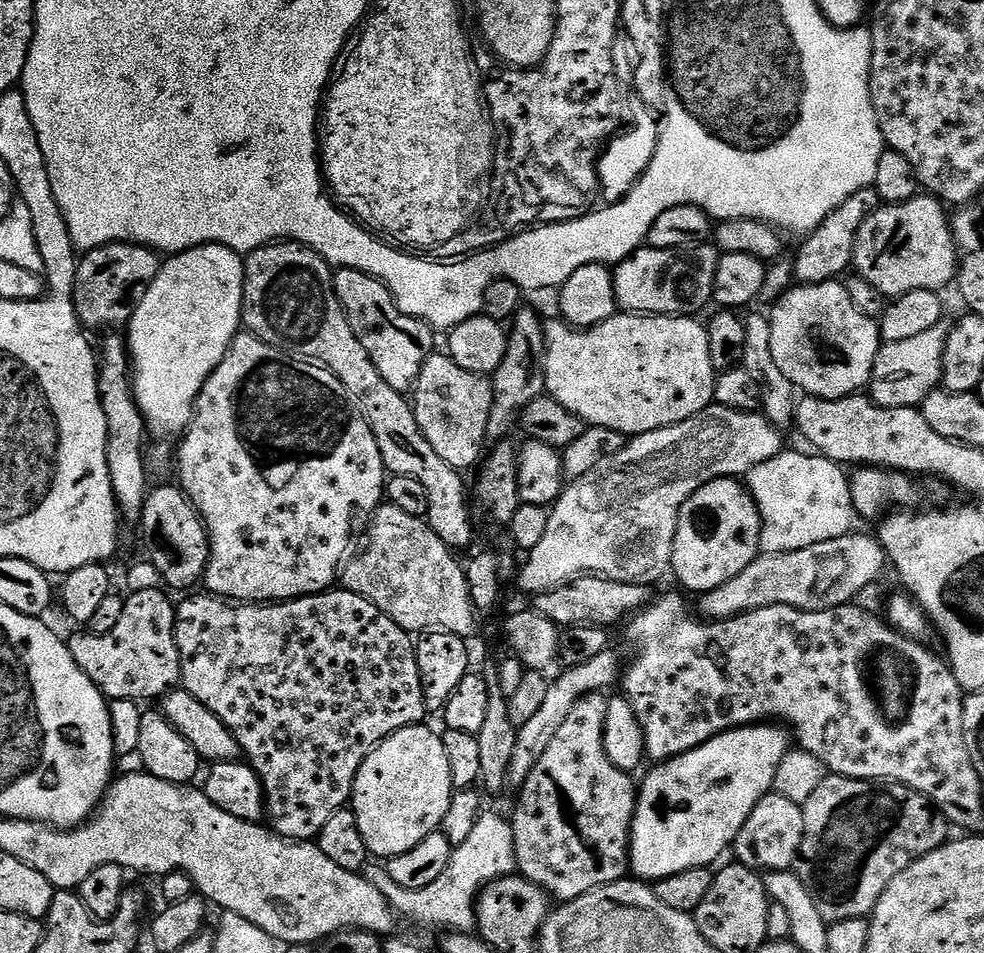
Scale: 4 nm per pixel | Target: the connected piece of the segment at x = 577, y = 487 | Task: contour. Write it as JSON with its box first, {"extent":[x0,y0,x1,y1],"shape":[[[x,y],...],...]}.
{"extent":[520,402,782,594],"shape":[[[713,402],[707,408],[703,408],[698,414],[694,414],[694,418],[686,418],[686,422],[678,422],[674,426],[666,426],[665,428],[659,428],[641,436],[631,437],[625,443],[624,448],[618,450],[618,454],[614,454],[614,458],[606,458],[606,462],[594,466],[594,470],[590,470],[590,474],[582,474],[582,478],[571,481],[565,487],[564,491],[561,492],[560,499],[551,505],[548,513],[550,522],[546,526],[546,534],[542,537],[542,542],[538,542],[538,546],[534,546],[534,550],[527,553],[525,560],[528,561],[520,568],[521,590],[532,592],[531,594],[548,592],[550,589],[558,588],[562,584],[567,584],[569,580],[574,580],[577,576],[585,574],[602,576],[605,580],[617,580],[618,582],[626,582],[627,584],[655,586],[664,575],[669,575],[672,566],[674,538],[678,530],[678,518],[680,517],[680,511],[684,503],[702,486],[709,484],[711,480],[727,480],[729,478],[743,477],[754,466],[758,466],[758,462],[764,462],[777,456],[782,450],[780,436],[782,436],[781,429],[775,428],[759,411],[739,412],[733,408],[727,408]]]}

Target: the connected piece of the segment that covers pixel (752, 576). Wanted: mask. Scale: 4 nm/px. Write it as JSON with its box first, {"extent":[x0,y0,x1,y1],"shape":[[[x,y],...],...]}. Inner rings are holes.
{"extent":[699,535,886,622],"shape":[[[856,535],[830,538],[830,542],[806,546],[806,550],[790,550],[782,554],[766,552],[756,556],[742,574],[734,574],[730,582],[699,597],[699,615],[715,622],[741,616],[750,610],[762,610],[766,606],[794,606],[798,610],[817,612],[853,603],[859,592],[883,574],[884,564],[886,568],[886,553],[879,539],[875,535]]]}

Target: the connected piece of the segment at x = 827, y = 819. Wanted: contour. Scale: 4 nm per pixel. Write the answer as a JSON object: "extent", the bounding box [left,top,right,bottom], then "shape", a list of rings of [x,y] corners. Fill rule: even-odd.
{"extent":[794,775,950,924],"shape":[[[825,775],[824,781],[806,798],[804,833],[799,857],[794,865],[800,881],[810,890],[818,914],[829,924],[846,918],[868,918],[878,906],[878,898],[918,858],[938,850],[950,839],[950,822],[944,813],[918,790],[886,780],[855,780],[845,776]]]}

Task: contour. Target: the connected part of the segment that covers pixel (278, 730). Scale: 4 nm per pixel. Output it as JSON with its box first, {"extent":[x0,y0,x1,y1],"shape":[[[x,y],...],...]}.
{"extent":[176,590,429,842],"shape":[[[329,590],[319,592],[317,596],[299,596],[296,600],[282,600],[279,602],[237,602],[235,600],[226,600],[222,596],[213,596],[211,594],[203,594],[204,596],[192,596],[196,594],[188,594],[184,601],[176,604],[176,641],[178,642],[178,658],[180,659],[180,684],[182,688],[193,695],[199,702],[202,702],[217,715],[218,718],[229,728],[230,734],[238,742],[243,759],[258,774],[258,778],[264,787],[264,798],[266,801],[266,816],[270,821],[272,831],[284,837],[286,840],[299,840],[301,842],[312,842],[317,839],[322,830],[322,826],[326,826],[326,821],[336,813],[340,808],[345,807],[352,798],[352,783],[356,781],[358,770],[362,766],[362,762],[366,757],[375,750],[380,743],[387,738],[392,732],[397,732],[403,728],[409,728],[415,724],[424,724],[429,715],[428,707],[424,701],[422,694],[422,678],[418,674],[418,658],[416,657],[416,646],[413,637],[402,626],[398,626],[398,622],[394,622],[386,614],[382,614],[382,610],[378,610],[378,606],[374,606],[374,602],[370,602],[366,598],[362,598],[358,594],[347,590]]]}

